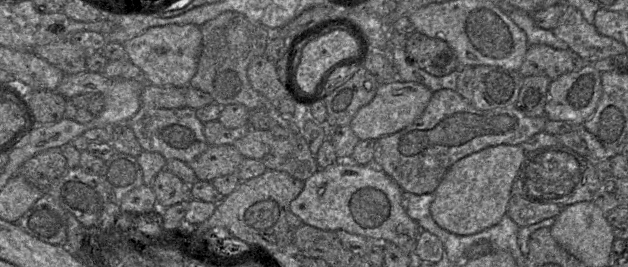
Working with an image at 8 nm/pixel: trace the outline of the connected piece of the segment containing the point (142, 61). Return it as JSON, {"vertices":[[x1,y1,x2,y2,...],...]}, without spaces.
{"vertices":[[194,24,155,26,124,42,126,56,146,76,146,83,157,86,187,87,197,71,202,34]]}

